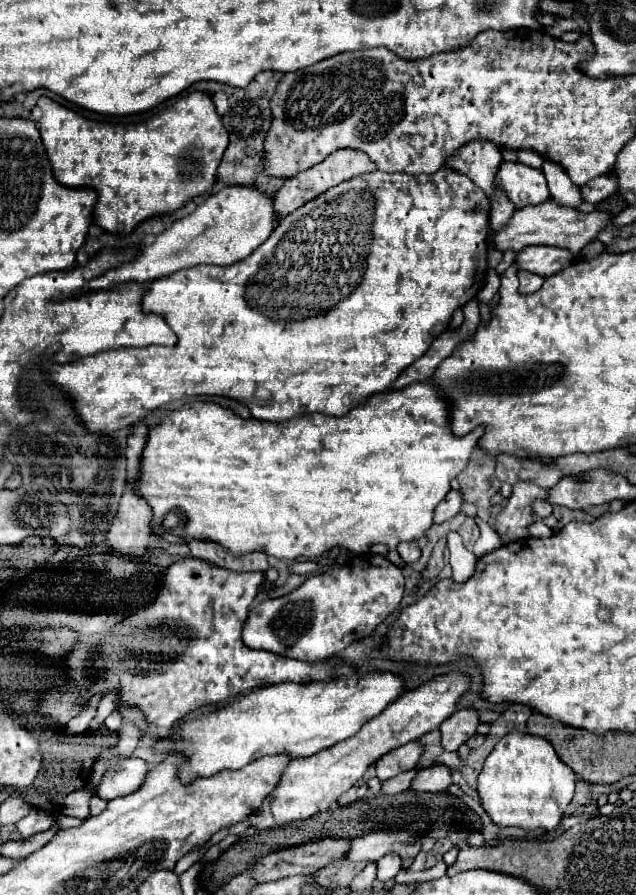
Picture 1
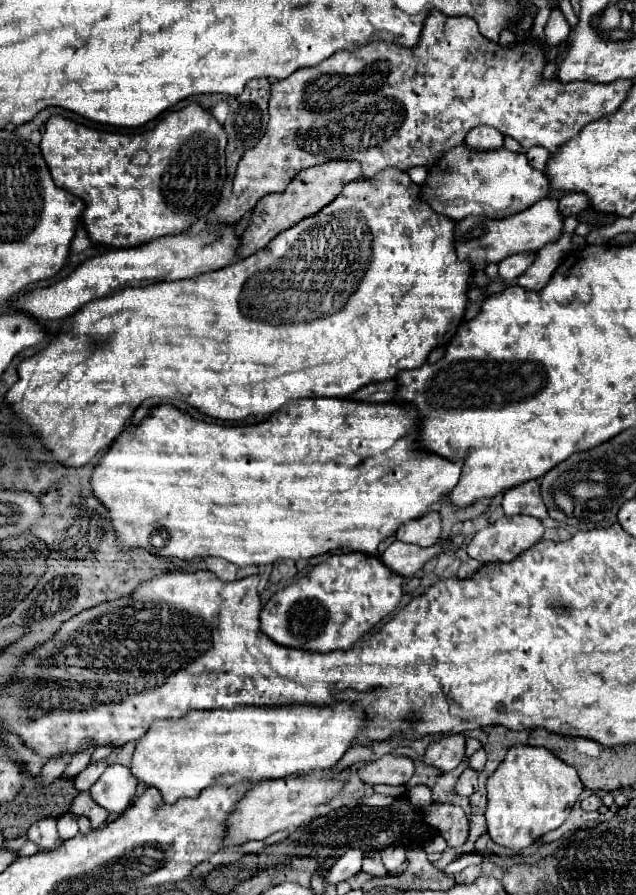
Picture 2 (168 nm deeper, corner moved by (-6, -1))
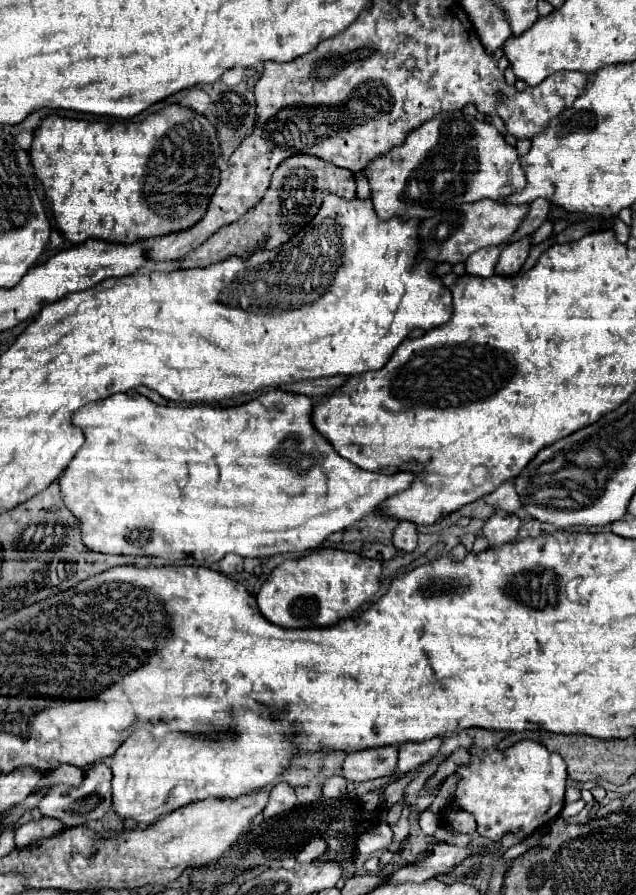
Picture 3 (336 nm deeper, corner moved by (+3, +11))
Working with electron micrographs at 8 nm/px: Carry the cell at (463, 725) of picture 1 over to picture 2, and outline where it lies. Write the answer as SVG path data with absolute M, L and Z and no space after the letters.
M449 734L437 742L431 742L427 752L423 754L425 766L435 766L441 772L449 772L459 766L465 754L465 736L463 734Z

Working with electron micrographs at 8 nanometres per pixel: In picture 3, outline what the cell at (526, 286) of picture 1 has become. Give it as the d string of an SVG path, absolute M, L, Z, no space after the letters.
M532 234L524 236L522 240L516 240L514 244L504 246L500 260L498 260L498 266L496 266L496 274L514 276L522 268L522 264L526 262L532 248L534 248L532 246Z

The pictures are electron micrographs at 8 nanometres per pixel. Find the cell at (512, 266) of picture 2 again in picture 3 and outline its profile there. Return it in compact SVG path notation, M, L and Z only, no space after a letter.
M492 246L492 248L482 248L478 252L474 252L468 260L466 260L466 272L474 274L474 276L492 276L494 268L498 264L502 248L500 246Z

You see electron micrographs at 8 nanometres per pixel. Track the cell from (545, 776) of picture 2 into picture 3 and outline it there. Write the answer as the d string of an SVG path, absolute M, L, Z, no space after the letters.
M520 740L506 750L478 752L470 748L470 752L470 766L458 770L462 780L454 804L474 814L480 836L500 840L504 834L512 832L524 840L562 812L568 772L560 754L546 750L546 746L534 740Z

